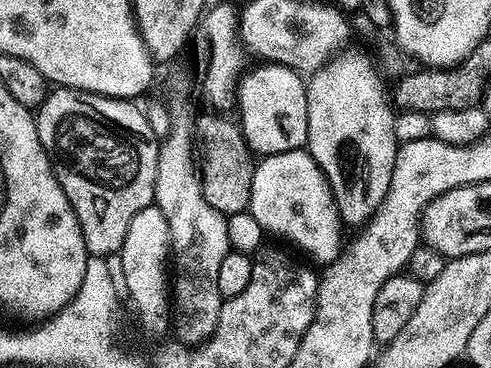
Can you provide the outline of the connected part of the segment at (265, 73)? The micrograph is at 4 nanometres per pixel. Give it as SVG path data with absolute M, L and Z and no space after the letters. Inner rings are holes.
M264 63L256 65L253 71L245 70L239 76L236 85L235 106L240 107L238 126L244 134L248 148L257 156L299 151L308 141L308 88L299 71L283 67L281 63Z

